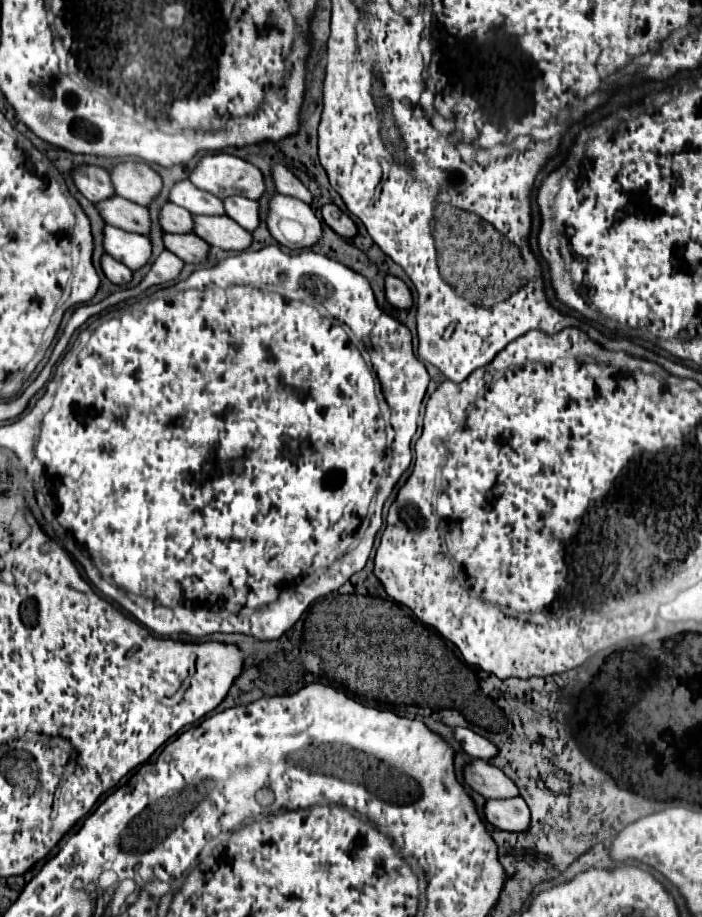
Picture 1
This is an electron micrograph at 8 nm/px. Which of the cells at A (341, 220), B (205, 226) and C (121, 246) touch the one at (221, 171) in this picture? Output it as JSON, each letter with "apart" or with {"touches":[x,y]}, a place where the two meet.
{"A":"apart","B":"apart","C":"apart"}

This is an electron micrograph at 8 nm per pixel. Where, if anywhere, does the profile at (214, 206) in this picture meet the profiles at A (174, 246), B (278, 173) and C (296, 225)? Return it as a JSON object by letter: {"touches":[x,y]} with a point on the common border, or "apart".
{"A":"apart","B":"apart","C":"apart"}

